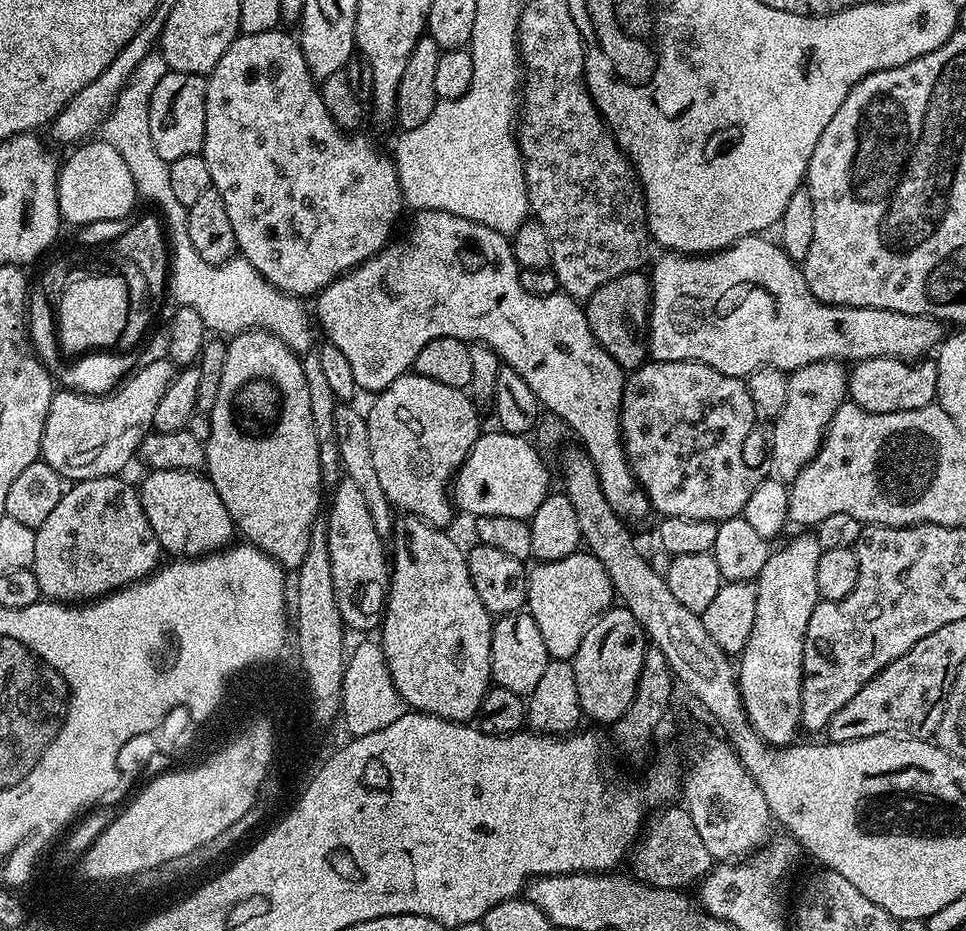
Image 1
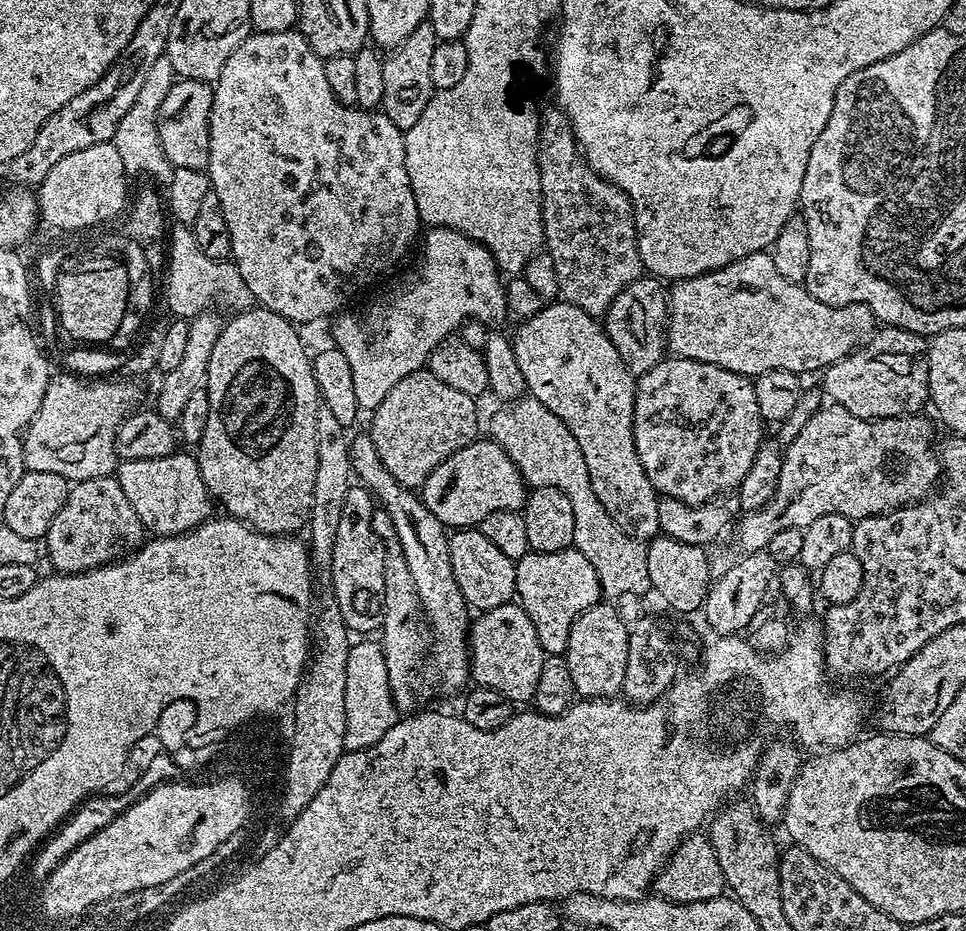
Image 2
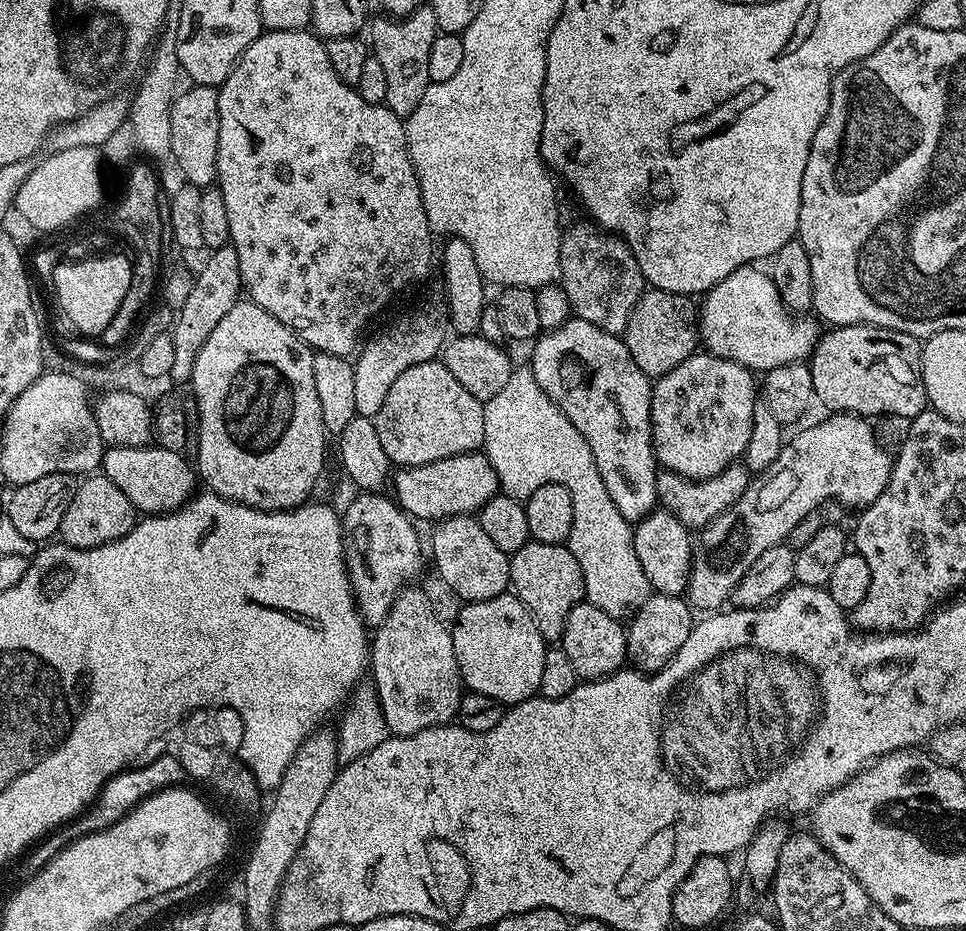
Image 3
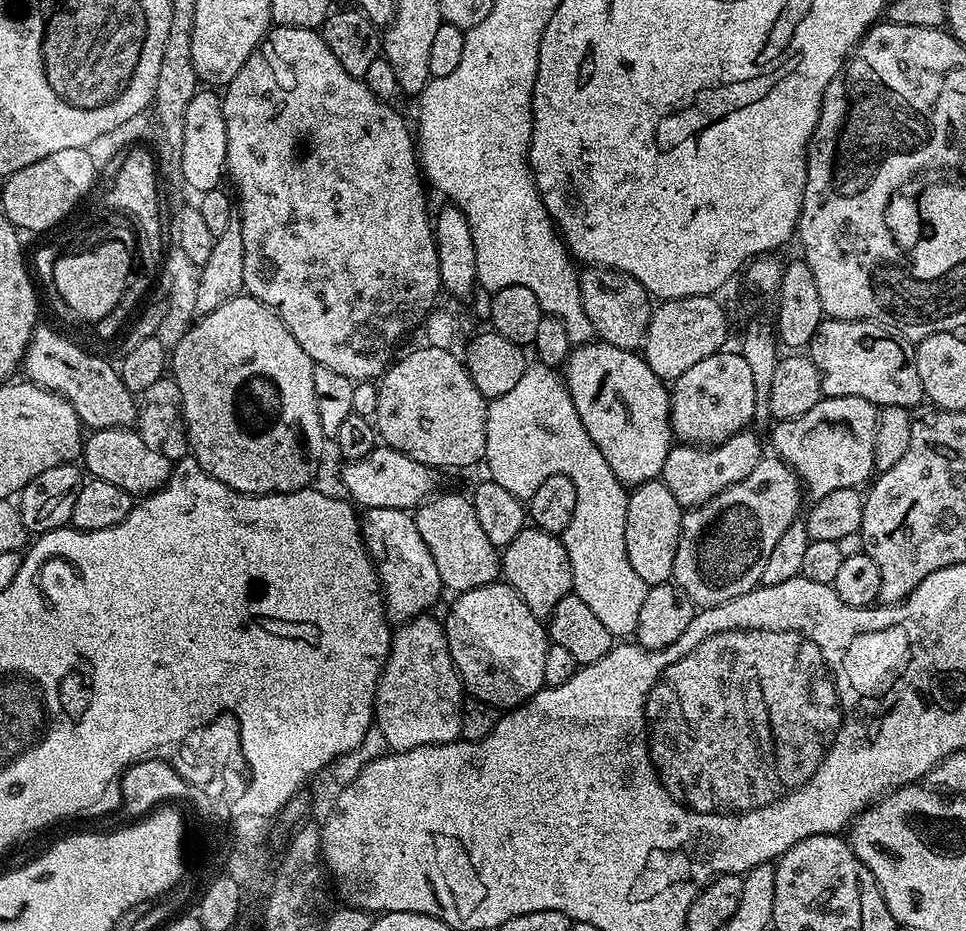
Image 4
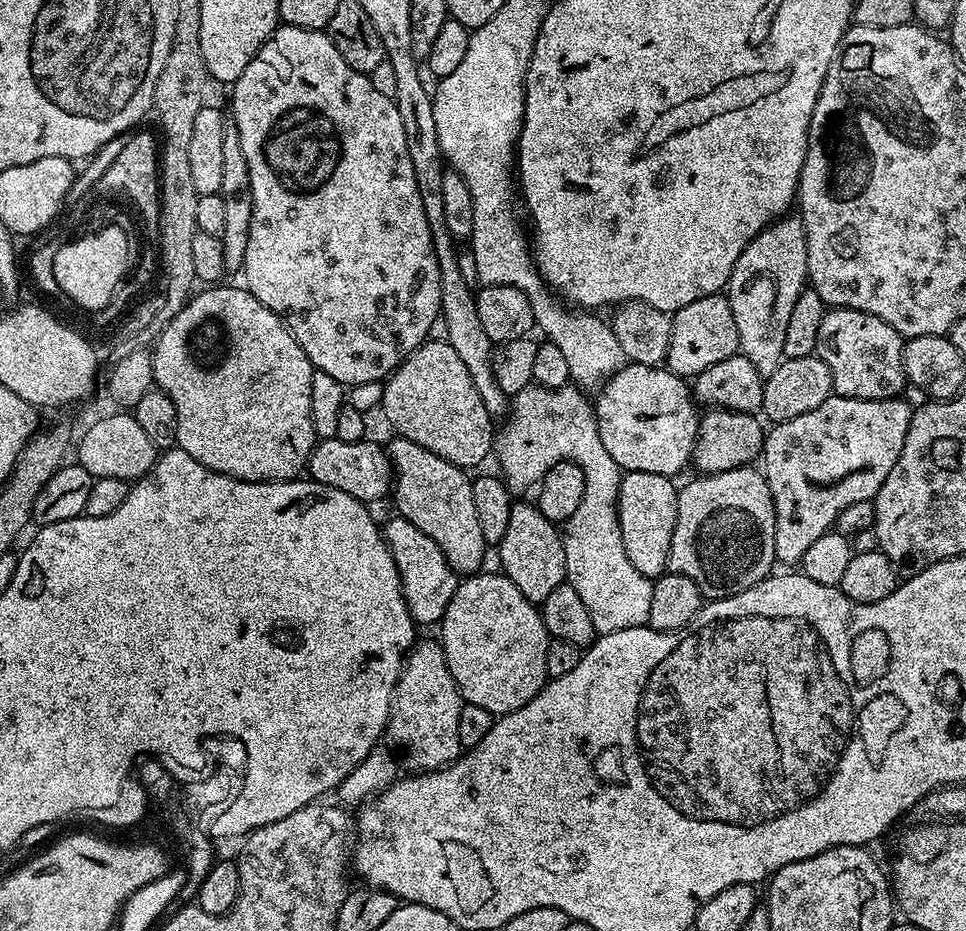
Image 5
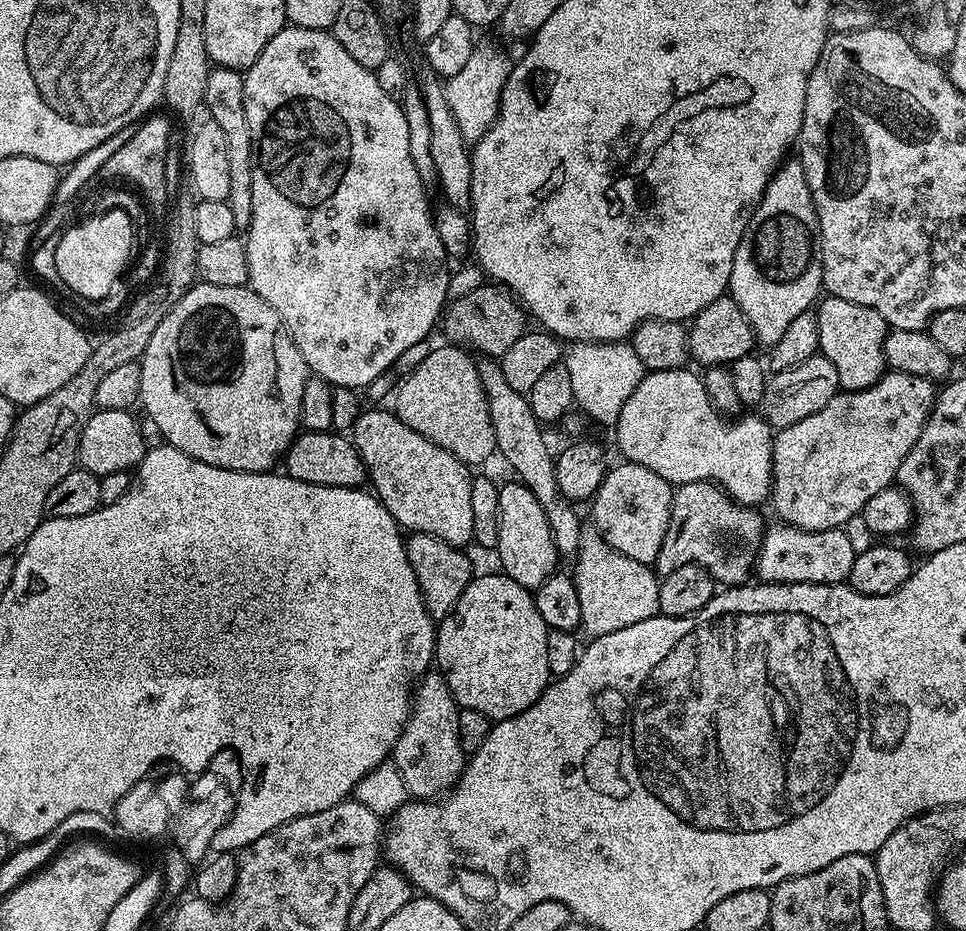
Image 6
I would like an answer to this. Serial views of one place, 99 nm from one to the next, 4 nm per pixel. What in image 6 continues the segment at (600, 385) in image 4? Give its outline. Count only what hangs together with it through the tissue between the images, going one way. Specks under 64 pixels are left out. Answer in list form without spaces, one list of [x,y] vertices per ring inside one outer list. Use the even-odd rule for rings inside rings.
[[[687,367],[649,371],[642,378],[642,382],[638,382],[634,394],[626,398],[626,406],[622,406],[614,425],[616,444],[624,455],[621,457],[629,464],[646,466],[646,470],[654,470],[654,474],[658,474],[666,483],[673,486],[706,480],[720,485],[739,504],[760,506],[763,500],[765,503],[769,499],[772,491],[773,429],[768,421],[759,415],[741,415],[736,418],[741,420],[725,419],[713,406],[710,394],[706,394],[703,379],[697,373],[695,376],[688,371]]]

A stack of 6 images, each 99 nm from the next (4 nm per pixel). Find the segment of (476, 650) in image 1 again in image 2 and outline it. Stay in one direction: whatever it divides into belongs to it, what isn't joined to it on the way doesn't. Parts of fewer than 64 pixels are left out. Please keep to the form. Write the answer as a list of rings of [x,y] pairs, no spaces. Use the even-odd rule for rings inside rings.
[[[371,435],[352,436],[349,439],[349,458],[355,479],[368,491],[373,501],[390,514],[390,522],[398,530],[398,542],[402,542],[402,554],[410,574],[414,574],[414,586],[420,595],[420,607],[430,629],[430,660],[440,671],[444,684],[460,684],[470,676],[470,649],[467,645],[470,635],[470,609],[464,603],[454,582],[454,570],[450,570],[449,533],[444,524],[426,510],[423,500],[413,489],[403,488],[382,466],[378,458],[378,446],[374,446]]]

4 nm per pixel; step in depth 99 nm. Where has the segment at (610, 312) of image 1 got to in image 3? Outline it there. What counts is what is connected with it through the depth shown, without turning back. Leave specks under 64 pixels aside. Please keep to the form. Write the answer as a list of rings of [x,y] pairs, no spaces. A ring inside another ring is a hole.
[[[648,290],[634,306],[622,339],[630,350],[630,358],[638,362],[638,370],[645,372],[649,378],[665,376],[697,351],[698,308],[695,303],[688,303],[692,302],[675,292]]]

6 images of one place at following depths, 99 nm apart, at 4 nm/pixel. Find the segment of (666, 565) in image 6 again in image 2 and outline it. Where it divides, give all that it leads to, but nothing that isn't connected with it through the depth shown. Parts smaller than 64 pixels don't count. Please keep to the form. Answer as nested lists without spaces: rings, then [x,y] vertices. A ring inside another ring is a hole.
[[[831,402],[825,403],[798,430],[798,434],[787,441],[783,449],[781,473],[778,474],[777,489],[768,502],[755,512],[741,515],[735,529],[745,553],[767,549],[768,543],[778,530],[805,528],[822,514],[846,514],[852,521],[883,512],[893,512],[917,500],[932,495],[942,476],[936,432],[924,414],[867,420],[854,418],[850,410]]]

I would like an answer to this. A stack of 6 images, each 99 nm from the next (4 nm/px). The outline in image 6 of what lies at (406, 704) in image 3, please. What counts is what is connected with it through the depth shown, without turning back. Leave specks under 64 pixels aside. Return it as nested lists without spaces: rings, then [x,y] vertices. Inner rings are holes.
[[[432,670],[421,676],[410,697],[408,721],[390,753],[390,760],[396,764],[409,797],[431,800],[443,797],[456,787],[466,763],[466,754],[458,742],[459,713],[456,699],[450,694],[439,671]]]

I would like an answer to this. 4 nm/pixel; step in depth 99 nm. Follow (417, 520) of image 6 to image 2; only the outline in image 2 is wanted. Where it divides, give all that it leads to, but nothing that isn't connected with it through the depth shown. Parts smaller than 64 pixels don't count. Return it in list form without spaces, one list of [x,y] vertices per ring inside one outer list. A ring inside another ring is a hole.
[[[479,527],[453,531],[448,537],[448,545],[450,546],[450,570],[454,570],[454,582],[458,582],[458,590],[469,609],[477,613],[489,612],[503,604],[513,603],[516,594],[516,561],[506,558],[506,554],[502,554],[498,546],[493,546],[486,538],[486,534],[480,532]]]

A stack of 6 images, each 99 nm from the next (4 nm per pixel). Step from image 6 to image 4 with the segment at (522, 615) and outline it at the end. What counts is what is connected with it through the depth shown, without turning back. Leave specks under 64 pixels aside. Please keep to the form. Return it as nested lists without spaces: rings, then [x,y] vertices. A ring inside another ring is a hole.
[[[509,584],[478,586],[453,600],[442,623],[456,673],[471,699],[493,704],[498,710],[511,710],[545,687],[542,673],[550,643],[548,629]]]

